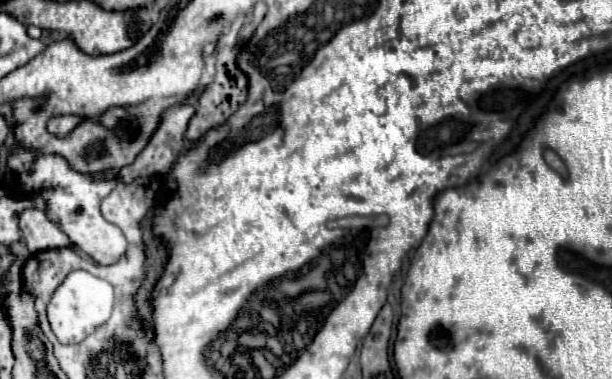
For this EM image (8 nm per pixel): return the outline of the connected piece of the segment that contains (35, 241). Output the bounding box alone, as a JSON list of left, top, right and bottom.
[20,209,70,253]

